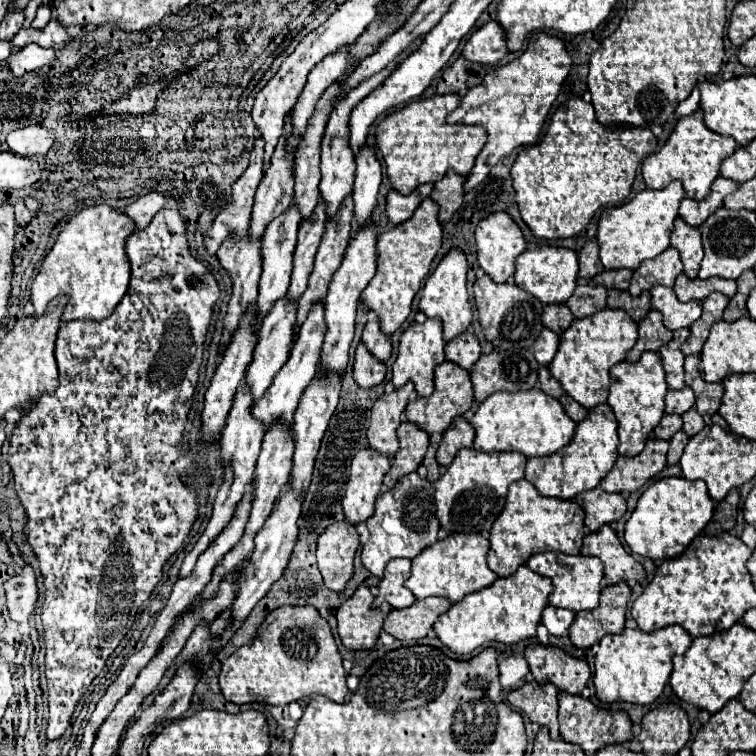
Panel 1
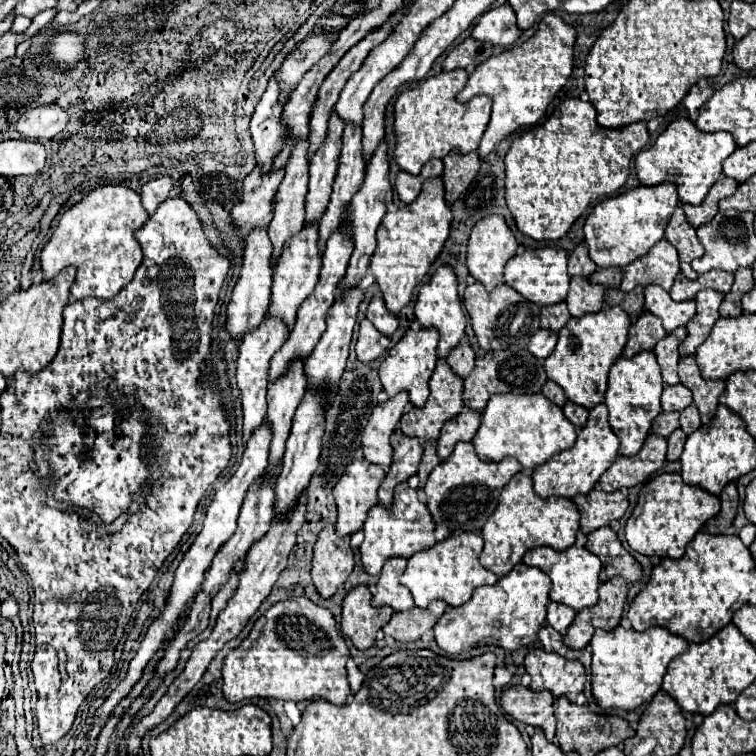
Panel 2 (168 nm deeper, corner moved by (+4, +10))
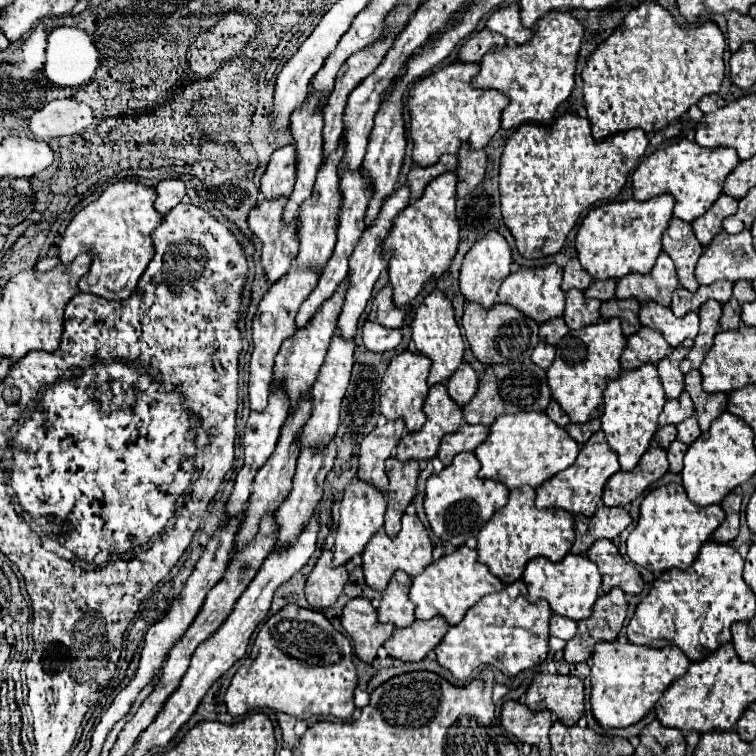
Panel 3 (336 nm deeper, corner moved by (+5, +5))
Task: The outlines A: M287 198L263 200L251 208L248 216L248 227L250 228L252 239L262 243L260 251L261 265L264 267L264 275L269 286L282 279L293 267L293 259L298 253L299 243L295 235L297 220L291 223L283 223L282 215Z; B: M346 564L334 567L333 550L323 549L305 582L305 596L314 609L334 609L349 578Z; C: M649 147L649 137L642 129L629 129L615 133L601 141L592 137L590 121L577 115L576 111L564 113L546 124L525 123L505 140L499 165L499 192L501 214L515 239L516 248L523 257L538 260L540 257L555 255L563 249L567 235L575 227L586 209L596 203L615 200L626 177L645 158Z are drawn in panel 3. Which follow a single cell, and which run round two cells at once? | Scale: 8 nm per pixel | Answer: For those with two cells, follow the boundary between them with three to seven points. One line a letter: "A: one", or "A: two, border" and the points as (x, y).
A: one
B: one
C: one

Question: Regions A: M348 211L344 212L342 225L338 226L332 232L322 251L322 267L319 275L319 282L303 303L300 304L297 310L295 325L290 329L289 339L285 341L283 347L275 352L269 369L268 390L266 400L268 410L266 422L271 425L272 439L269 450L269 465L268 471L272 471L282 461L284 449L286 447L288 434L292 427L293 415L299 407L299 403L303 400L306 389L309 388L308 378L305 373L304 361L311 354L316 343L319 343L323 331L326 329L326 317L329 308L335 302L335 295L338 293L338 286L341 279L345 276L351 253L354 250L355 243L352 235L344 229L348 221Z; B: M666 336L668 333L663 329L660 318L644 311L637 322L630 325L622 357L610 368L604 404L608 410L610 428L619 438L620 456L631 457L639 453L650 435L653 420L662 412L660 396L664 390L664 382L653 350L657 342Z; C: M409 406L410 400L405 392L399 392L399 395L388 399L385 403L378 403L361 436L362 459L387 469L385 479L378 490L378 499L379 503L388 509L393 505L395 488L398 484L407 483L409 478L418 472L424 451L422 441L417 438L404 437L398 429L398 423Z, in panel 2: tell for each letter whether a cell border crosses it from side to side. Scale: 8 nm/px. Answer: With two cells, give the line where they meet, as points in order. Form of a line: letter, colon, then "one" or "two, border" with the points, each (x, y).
A: two, border (304, 359), (296, 358), (289, 364), (285, 373), (269, 381)
B: two, border (652, 351), (644, 350), (632, 357), (622, 357)
C: two, border (398, 430), (389, 437), (392, 454), (390, 466), (387, 470)

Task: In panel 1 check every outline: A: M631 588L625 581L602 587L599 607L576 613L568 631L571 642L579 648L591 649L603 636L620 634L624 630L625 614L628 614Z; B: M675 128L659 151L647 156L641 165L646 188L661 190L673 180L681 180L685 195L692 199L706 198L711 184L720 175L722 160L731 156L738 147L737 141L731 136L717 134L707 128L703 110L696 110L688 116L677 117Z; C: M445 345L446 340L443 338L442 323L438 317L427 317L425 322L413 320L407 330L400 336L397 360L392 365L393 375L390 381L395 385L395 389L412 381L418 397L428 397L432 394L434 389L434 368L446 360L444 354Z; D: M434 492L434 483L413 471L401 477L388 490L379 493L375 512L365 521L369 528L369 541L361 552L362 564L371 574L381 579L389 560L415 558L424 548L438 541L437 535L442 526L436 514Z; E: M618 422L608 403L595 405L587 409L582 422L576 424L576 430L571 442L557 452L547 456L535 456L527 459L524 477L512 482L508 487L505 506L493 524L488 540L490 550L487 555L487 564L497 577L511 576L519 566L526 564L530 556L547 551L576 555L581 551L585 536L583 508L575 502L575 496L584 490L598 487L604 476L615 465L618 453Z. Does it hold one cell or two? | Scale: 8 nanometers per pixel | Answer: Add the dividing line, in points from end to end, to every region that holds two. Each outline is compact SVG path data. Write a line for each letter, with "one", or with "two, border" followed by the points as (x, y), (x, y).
A: one
B: one
C: one
D: one
E: two, border (523, 477), (545, 496), (574, 499)

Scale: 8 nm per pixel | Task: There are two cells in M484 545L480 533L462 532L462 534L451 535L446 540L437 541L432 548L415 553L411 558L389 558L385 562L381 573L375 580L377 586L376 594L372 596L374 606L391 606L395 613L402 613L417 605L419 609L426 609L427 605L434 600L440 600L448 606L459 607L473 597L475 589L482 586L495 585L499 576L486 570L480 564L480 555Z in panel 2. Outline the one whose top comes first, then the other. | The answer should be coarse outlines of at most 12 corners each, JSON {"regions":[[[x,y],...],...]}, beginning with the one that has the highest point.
{"regions":[[[480,533],[408,558],[414,604],[459,607],[499,576],[480,564]],[[389,558],[375,580],[374,606],[415,607],[402,583],[408,559]]]}

